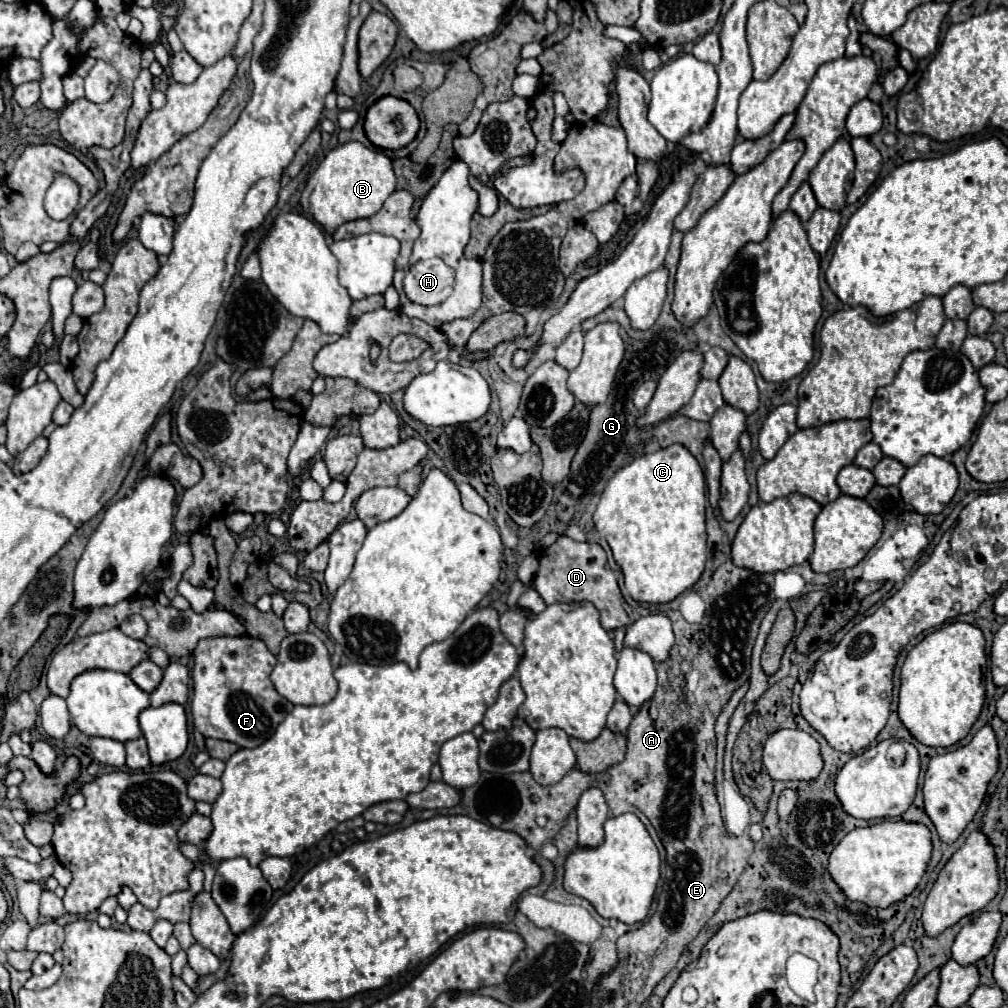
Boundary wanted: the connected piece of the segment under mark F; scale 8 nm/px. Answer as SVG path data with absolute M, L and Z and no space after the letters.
M249 634L203 638L193 650L193 658L191 716L203 736L255 748L269 740L279 722L293 710L293 704L275 690L269 678L277 658L261 638Z

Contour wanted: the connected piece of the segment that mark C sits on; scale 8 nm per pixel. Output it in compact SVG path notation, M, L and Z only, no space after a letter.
M671 444L651 454L631 458L607 482L597 510L593 514L595 528L613 550L615 562L625 576L625 588L637 602L663 604L691 588L705 568L705 476L695 456L683 444Z

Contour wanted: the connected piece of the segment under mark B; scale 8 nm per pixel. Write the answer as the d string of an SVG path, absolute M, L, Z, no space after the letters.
M347 142L329 150L325 160L311 174L301 194L301 206L305 212L313 214L313 218L323 224L329 234L333 234L343 222L369 218L379 212L393 190L395 172L391 168L391 160L379 152L369 150L361 142Z

